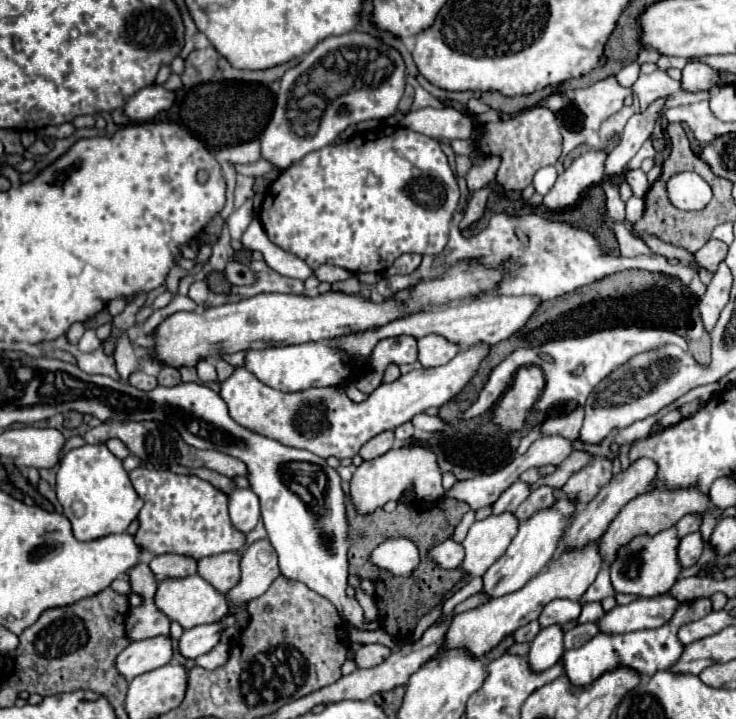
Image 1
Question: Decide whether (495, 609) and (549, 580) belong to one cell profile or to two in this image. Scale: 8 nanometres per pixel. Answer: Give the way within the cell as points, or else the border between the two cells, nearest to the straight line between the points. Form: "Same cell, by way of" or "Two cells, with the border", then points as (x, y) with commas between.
Same cell, by way of (522, 597)

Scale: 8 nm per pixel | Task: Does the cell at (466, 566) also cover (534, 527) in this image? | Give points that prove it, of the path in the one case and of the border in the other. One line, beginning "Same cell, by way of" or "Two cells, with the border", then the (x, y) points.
Two cells, with the border (482, 577), (505, 554), (511, 540), (517, 535), (520, 525)

